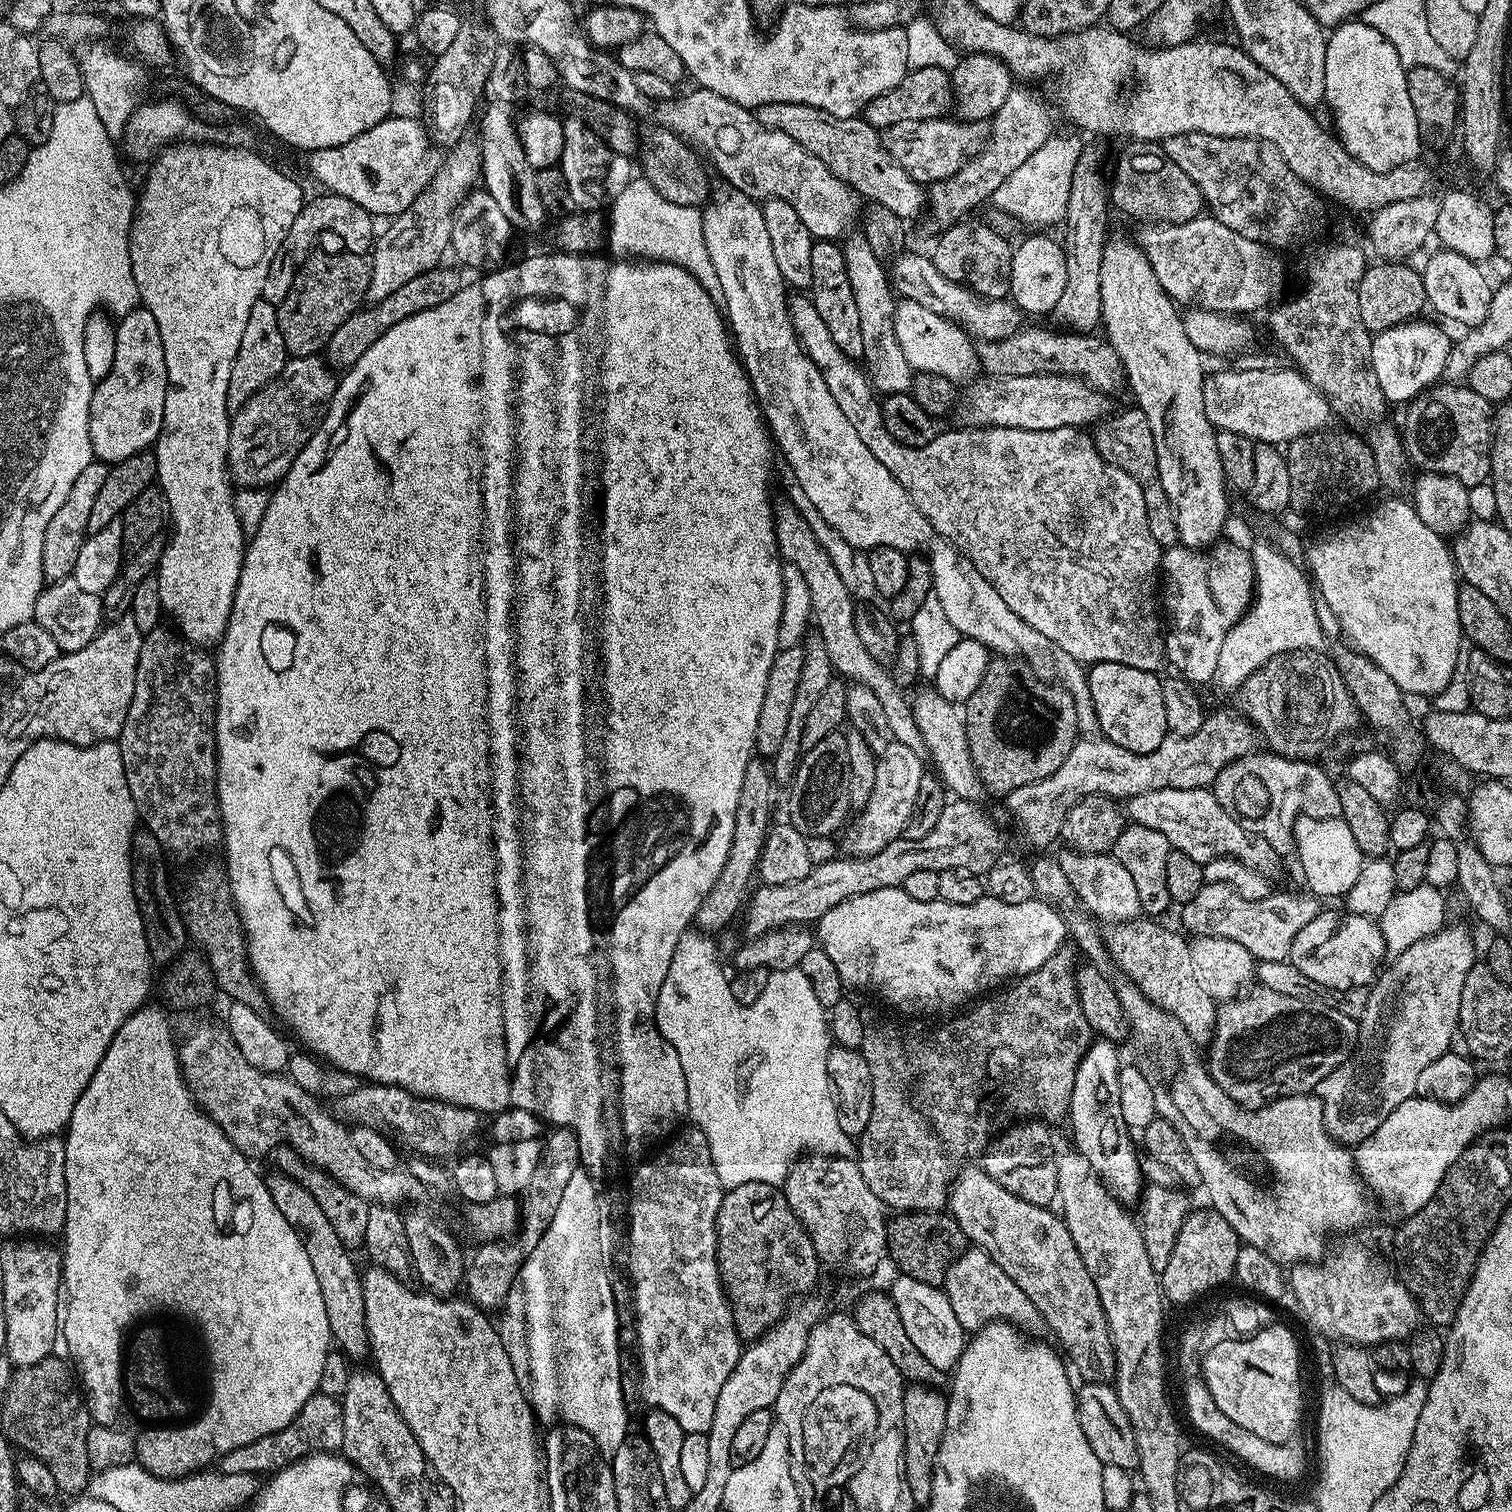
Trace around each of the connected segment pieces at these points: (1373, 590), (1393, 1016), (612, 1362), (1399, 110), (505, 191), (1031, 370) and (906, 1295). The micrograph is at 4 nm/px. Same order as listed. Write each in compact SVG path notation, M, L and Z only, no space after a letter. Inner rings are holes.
M1392 499L1396 500L1378 505L1369 516L1338 529L1313 548L1309 547L1306 564L1308 562L1311 577L1317 580L1319 597L1340 619L1347 643L1386 670L1403 693L1417 692L1420 696L1432 698L1453 683L1452 675L1460 660L1462 633L1458 618L1458 569L1445 537L1430 530L1407 499Z
M1449 923L1447 926L1440 928L1436 933L1430 934L1429 937L1422 938L1410 946L1404 953L1397 955L1395 959L1392 960L1392 965L1389 963L1387 967L1377 975L1368 993L1364 1016L1358 1020L1358 1045L1360 1044L1360 1049L1358 1049L1345 1064L1338 1065L1329 1076L1321 1075L1319 1077L1318 1095L1320 1101L1324 1103L1324 1125L1337 1144L1355 1146L1374 1134L1374 1130L1377 1130L1378 1126L1382 1125L1382 1122L1386 1121L1386 1118L1388 1118L1402 1102L1406 1102L1407 1099L1416 1096L1418 1078L1422 1074L1422 1070L1426 1070L1426 1066L1430 1066L1430 1062L1435 1062L1436 1059L1442 1058L1442 1054L1451 1049L1452 1041L1457 1038L1458 1025L1460 1023L1460 1003L1462 1002L1462 982L1466 982L1466 974L1470 974L1472 965L1477 963L1478 956L1476 956L1475 946L1472 945L1471 934L1468 933L1462 925L1451 924L1452 923Z
M583 1168L574 1170L559 1200L554 1220L550 1222L541 1241L526 1258L516 1281L510 1286L509 1296L499 1313L501 1316L498 1319L498 1331L506 1354L510 1354L514 1364L514 1374L518 1382L528 1386L524 1389L524 1397L537 1417L544 1421L557 1416L560 1419L557 1421L565 1425L586 1430L586 1434L594 1438L601 1452L610 1454L618 1450L618 1446L622 1446L622 1442L630 1435L630 1405L624 1399L620 1381L620 1319L616 1311L612 1310L608 1312L608 1320L604 1320L604 1300L605 1304L611 1301L612 1287L600 1253L600 1200L592 1184L595 1184L593 1177ZM539 1380L544 1384L569 1384L572 1388L531 1388L530 1384L536 1384Z
M1360 18L1339 25L1333 32L1326 46L1324 99L1327 107L1332 107L1340 143L1375 172L1413 163L1422 152L1420 120L1414 114L1414 102L1410 102L1408 73L1398 50Z
M492 102L488 109L481 111L478 116L478 124L480 120L480 136L478 135L478 143L480 146L480 174L482 177L483 191L490 194L490 198L494 198L494 202L498 202L498 207L502 209L502 214L506 214L506 218L511 222L513 229L520 228L540 228L546 221L546 213L542 206L542 198L538 198L538 186L536 185L537 169L530 166L530 162L526 162L526 154L522 150L522 142L519 134L516 133L517 121L512 120L512 116L507 107L501 103Z
M1021 327L1004 340L989 340L978 348L978 364L989 377L998 376L1077 376L1098 392L1112 394L1126 380L1124 366L1107 339L1096 334L1063 336L1044 328Z
M903 1274L897 1277L890 1287L890 1295L894 1306L898 1308L898 1318L902 1318L906 1338L910 1338L914 1346L918 1346L918 1354L922 1354L922 1358L926 1358L930 1366L934 1366L939 1372L951 1373L964 1352L966 1333L958 1322L958 1317L954 1315L954 1306L950 1306L948 1295L943 1287L935 1288Z

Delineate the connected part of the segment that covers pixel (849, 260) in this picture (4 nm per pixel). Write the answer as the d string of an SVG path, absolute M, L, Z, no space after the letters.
M862 232L853 233L843 243L842 247L843 256L846 258L846 270L849 275L851 290L854 293L854 300L857 303L859 322L861 323L862 358L867 375L873 387L883 395L908 392L912 386L914 373L894 332L896 300L885 263L876 258Z

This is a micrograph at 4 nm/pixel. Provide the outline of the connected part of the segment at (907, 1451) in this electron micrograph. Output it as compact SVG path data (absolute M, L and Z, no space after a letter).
M912 1384L904 1390L904 1473L910 1486L912 1503L923 1506L930 1502L932 1468L938 1458L938 1446L948 1423L947 1395L932 1386Z

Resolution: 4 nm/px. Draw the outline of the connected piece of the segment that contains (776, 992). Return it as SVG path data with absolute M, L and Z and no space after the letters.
M689 930L682 934L682 938L678 938L678 946L674 946L674 958L670 958L670 970L666 970L666 982L662 982L662 990L658 994L656 1025L662 1038L666 1038L666 1042L670 1042L674 1050L678 1050L678 1062L682 1062L682 1074L686 1074L687 1115L690 1120L692 1116L691 1123L700 1128L702 1134L706 1134L710 1158L720 1183L725 1189L737 1188L746 1182L766 1182L780 1186L802 1154L851 1157L854 1152L854 1140L846 1135L842 1126L838 1126L836 1098L828 1079L828 1049L834 1044L828 1034L828 1014L822 1002L818 1002L817 996L814 995L814 986L810 986L810 978L802 974L800 967L773 971L766 982L766 990L762 990L762 998L758 998L758 1002L742 1006L734 998L729 973L724 973L724 968L716 957L716 944L712 940L715 939L709 933L699 930Z

